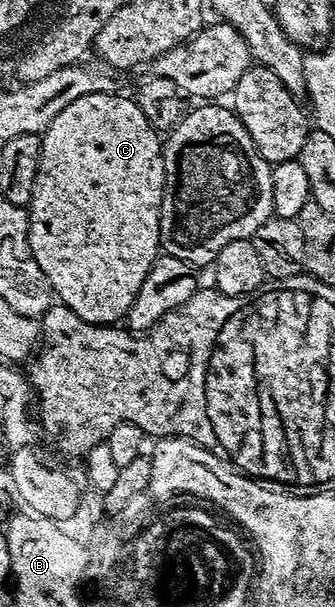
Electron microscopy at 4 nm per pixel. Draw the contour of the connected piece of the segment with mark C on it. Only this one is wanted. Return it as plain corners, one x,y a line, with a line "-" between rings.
100,92
87,94
83,98
75,98
67,110
63,110
51,126
41,136
41,161
37,171
37,181
33,187
33,199
29,201
29,245
33,251
35,262
39,262
39,270
53,287
54,297
60,303
66,304
79,318
89,324
98,326
113,326
124,321
129,315
129,308
139,294
139,286
147,278
151,266
156,262
161,247
161,199
165,193
165,158
163,155
163,140
156,128
147,122
143,110
139,110
136,99
129,100
122,94

